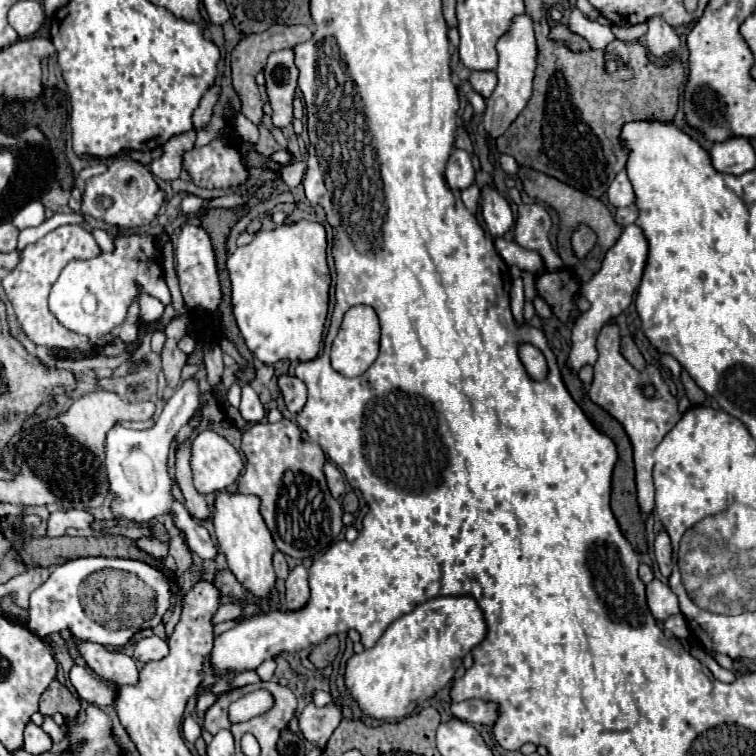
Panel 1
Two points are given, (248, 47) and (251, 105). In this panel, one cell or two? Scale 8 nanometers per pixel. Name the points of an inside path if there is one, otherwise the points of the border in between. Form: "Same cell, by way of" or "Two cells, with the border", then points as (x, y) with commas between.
Same cell, by way of (243, 76)

